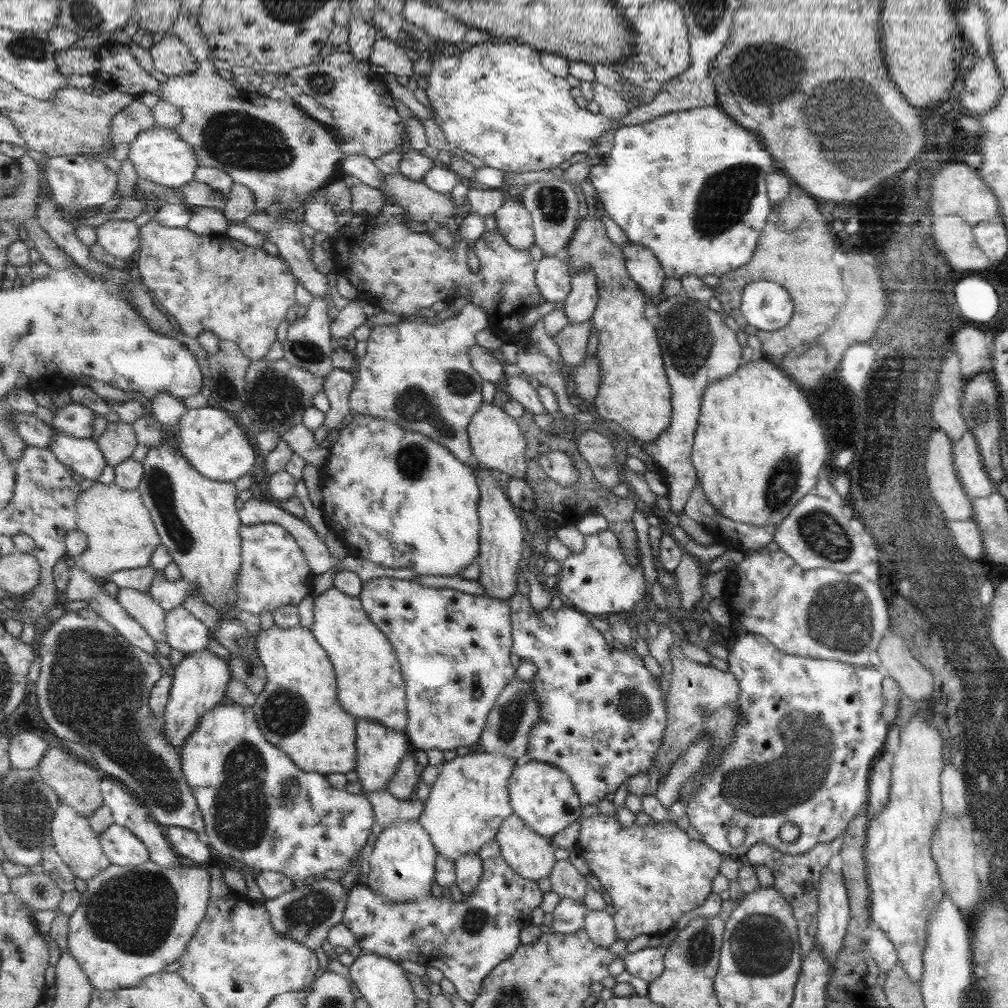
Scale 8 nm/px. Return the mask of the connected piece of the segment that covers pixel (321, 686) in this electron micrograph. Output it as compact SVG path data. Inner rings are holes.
M273 625L268 629L262 628L257 639L257 654L266 668L268 683L265 690L258 695L257 702L252 709L255 711L263 734L267 734L267 740L287 750L287 754L303 770L315 771L326 776L333 773L347 774L351 770L357 770L358 720L353 714L345 712L345 707L341 708L339 698L337 698L338 677L335 666L312 630L301 625L293 628Z

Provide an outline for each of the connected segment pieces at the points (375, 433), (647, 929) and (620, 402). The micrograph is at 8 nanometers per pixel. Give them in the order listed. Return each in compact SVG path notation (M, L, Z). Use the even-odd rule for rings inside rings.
M366 414L352 415L340 431L336 442L330 448L330 459L326 466L320 471L322 479L322 510L331 520L336 523L335 533L349 546L349 553L354 557L360 557L370 562L375 562L387 568L412 568L421 575L440 576L457 575L457 572L465 570L467 566L476 563L480 554L480 535L482 523L479 518L479 503L482 499L480 480L473 469L461 462L443 443L426 434L405 430L397 422L375 418Z
M598 813L580 822L575 852L585 857L591 873L610 894L619 939L629 942L639 935L665 934L676 926L683 914L703 906L703 900L707 898L709 890L712 890L711 878L717 876L717 866L721 862L719 852L708 847L706 843L693 840L674 822L675 818L666 822L653 820L644 827L634 822L623 828L616 813Z
M598 194L583 195L588 212L580 216L576 233L562 256L572 272L592 268L598 278L600 293L593 323L598 333L602 385L595 407L601 416L614 420L631 435L650 443L669 428L674 417L673 390L666 373L662 345L653 321L645 318L649 298L631 278L624 250L611 242L601 215L597 213Z

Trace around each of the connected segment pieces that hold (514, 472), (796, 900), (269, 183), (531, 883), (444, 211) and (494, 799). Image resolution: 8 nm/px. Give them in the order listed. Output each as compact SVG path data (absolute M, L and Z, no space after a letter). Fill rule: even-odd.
M483 403L482 408L472 418L469 428L470 441L474 457L480 464L491 470L505 472L511 478L526 480L529 469L526 461L528 442L526 435L521 432L522 427L517 426L515 421L503 407Z
M758 842L755 845L751 845L749 849L746 850L745 856L747 857L747 862L757 866L764 866L767 870L771 871L773 877L772 887L790 904L793 918L795 919L796 933L799 941L799 952L800 956L804 957L809 954L809 951L814 947L814 934L816 931L816 912L818 911L817 904L817 893L818 884L821 871L827 865L829 856L831 856L831 851L829 849L828 843L819 843L812 846L807 852L798 855L788 855L775 850L768 844Z
M181 6L179 18L172 31L187 44L198 59L199 69L185 77L168 78L160 98L183 112L184 120L175 129L183 139L194 146L199 167L219 168L233 177L235 183L251 188L255 194L255 213L275 206L286 206L295 198L305 204L314 190L326 186L327 180L337 168L337 162L340 163L345 157L339 150L339 138L334 130L306 114L293 100L272 100L268 97L260 99L248 90L239 90L231 80L219 75L219 70L213 64L216 57L203 33L200 21L188 8Z
M502 856L486 858L483 864L483 876L478 887L461 902L455 902L447 892L442 892L440 897L430 894L411 902L390 902L368 884L355 884L350 889L342 923L355 933L362 950L383 955L395 962L411 961L427 968L438 968L455 986L458 996L473 1006L473 1002L482 994L483 981L491 971L522 945L522 930L532 924L531 914L535 907L543 904L544 893L539 890L537 881L520 875Z
M401 173L385 175L385 185L381 190L387 203L401 205L411 220L445 223L456 217L457 210L451 193L440 193L426 183L411 180Z
M487 752L459 755L442 764L440 773L432 784L429 799L424 804L423 814L418 818L433 839L438 854L456 861L464 854L478 853L483 846L497 837L503 821L514 813L509 786L518 764L517 759L506 754Z

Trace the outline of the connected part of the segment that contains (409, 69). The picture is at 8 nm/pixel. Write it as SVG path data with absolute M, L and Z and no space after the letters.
M386 38L378 39L368 62L381 71L413 77L415 66L411 58L407 56L407 51L407 48L398 46Z

